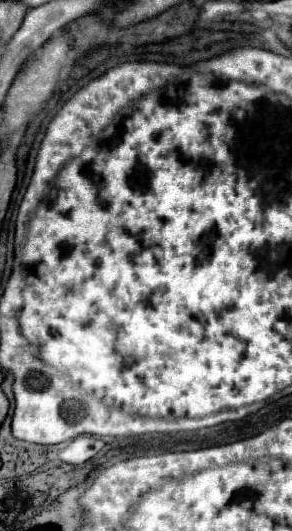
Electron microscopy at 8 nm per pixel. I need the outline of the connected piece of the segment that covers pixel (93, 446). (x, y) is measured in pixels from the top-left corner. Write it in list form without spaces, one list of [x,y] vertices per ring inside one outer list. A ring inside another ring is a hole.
[[[82,435],[82,437],[76,437],[64,451],[60,451],[60,461],[68,465],[82,465],[88,459],[92,459],[102,447],[104,447],[102,439]]]

